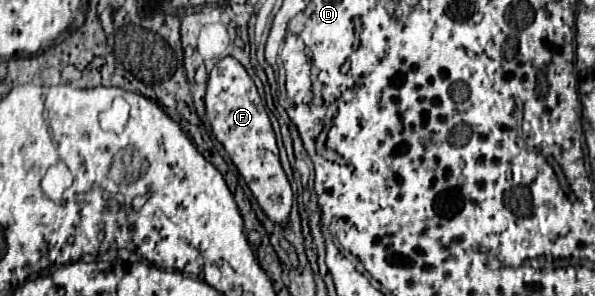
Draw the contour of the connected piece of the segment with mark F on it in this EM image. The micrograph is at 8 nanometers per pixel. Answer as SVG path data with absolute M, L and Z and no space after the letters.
M225 56L213 66L207 80L205 106L207 106L207 120L211 124L215 138L223 144L223 148L231 156L239 174L253 192L253 197L257 198L261 210L273 224L287 226L293 204L291 184L281 168L275 132L271 128L265 106L259 98L259 92L251 76L245 72L239 60Z

